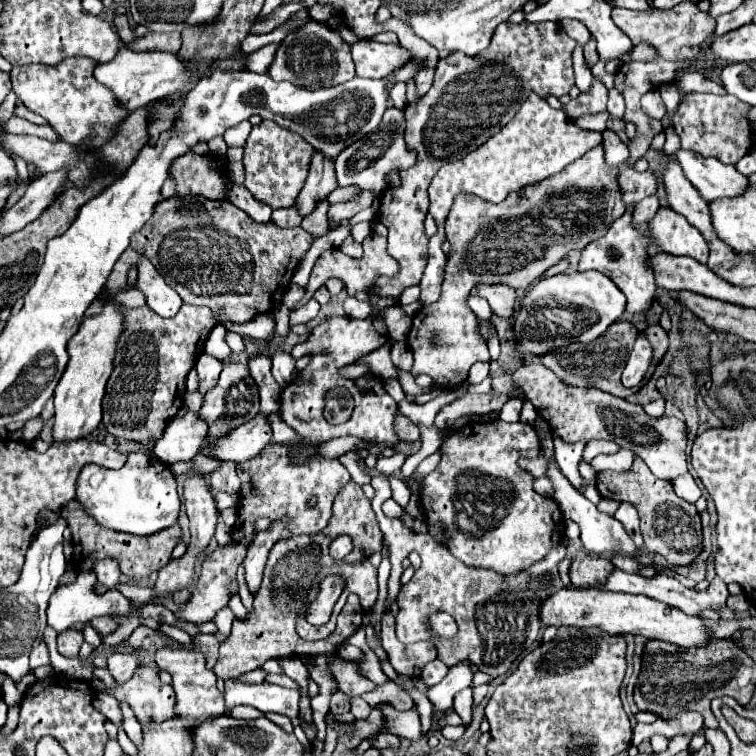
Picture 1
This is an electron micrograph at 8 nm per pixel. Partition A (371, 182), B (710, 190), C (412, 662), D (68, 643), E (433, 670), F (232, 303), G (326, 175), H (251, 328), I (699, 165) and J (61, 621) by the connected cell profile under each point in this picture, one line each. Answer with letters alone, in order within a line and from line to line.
A
B I
C
D
E
F
G
H
J

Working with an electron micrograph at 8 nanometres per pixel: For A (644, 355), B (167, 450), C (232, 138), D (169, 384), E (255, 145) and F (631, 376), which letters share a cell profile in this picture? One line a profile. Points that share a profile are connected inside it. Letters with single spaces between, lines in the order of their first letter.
A F
B
C
D
E

